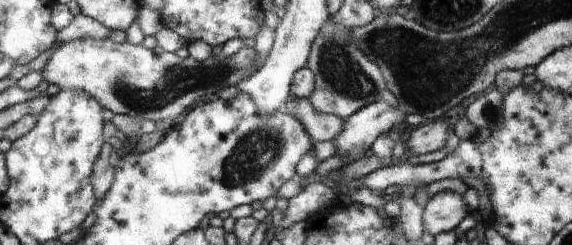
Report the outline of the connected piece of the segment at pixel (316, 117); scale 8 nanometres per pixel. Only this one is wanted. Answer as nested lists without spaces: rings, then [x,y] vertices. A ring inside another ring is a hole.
[[[293,98],[283,104],[283,110],[297,118],[314,143],[333,141],[345,126],[345,120],[333,114],[319,112],[307,98]]]

